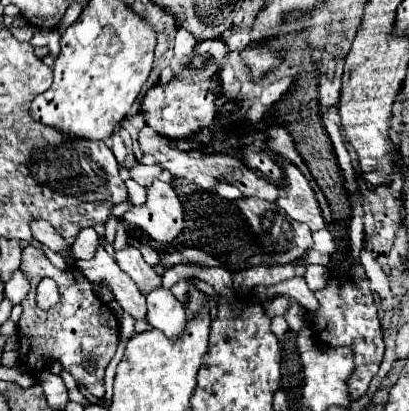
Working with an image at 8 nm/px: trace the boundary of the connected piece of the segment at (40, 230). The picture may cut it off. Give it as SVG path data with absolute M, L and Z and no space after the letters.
M35 220L35 222L31 222L31 232L33 232L33 238L37 242L45 244L53 252L59 252L65 246L65 240L61 238L61 234L47 220Z

